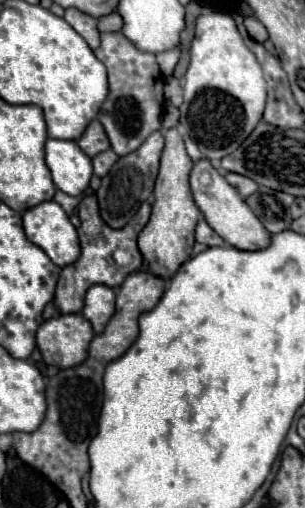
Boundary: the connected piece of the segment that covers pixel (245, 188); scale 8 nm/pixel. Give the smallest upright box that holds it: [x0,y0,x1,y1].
[219,167,259,199]

